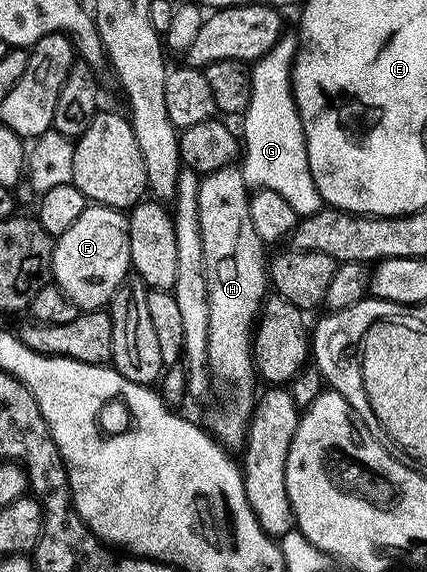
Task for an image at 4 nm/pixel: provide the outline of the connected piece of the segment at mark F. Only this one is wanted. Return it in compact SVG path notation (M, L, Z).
M88 204L82 216L78 216L78 220L55 239L51 277L81 311L107 307L114 292L129 277L132 257L127 228L127 217L113 206Z

